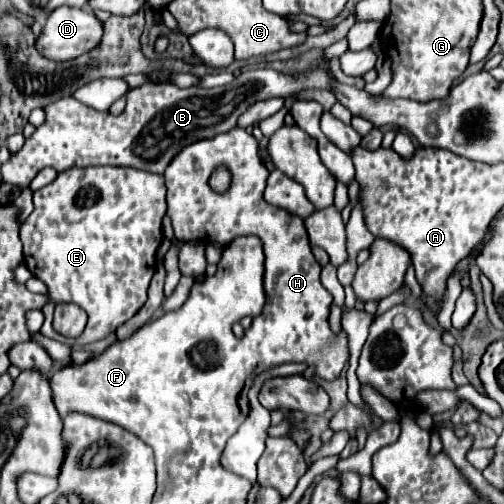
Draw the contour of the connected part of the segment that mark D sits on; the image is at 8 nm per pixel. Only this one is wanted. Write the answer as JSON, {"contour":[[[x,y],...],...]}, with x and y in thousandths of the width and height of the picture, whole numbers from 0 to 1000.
{"contour":[[[121,12],[105,20],[89,44],[89,56],[73,79],[73,99],[109,123],[121,119],[145,119],[177,99],[185,99],[204,71],[204,44],[177,20],[169,16],[141,16],[141,12]]]}

